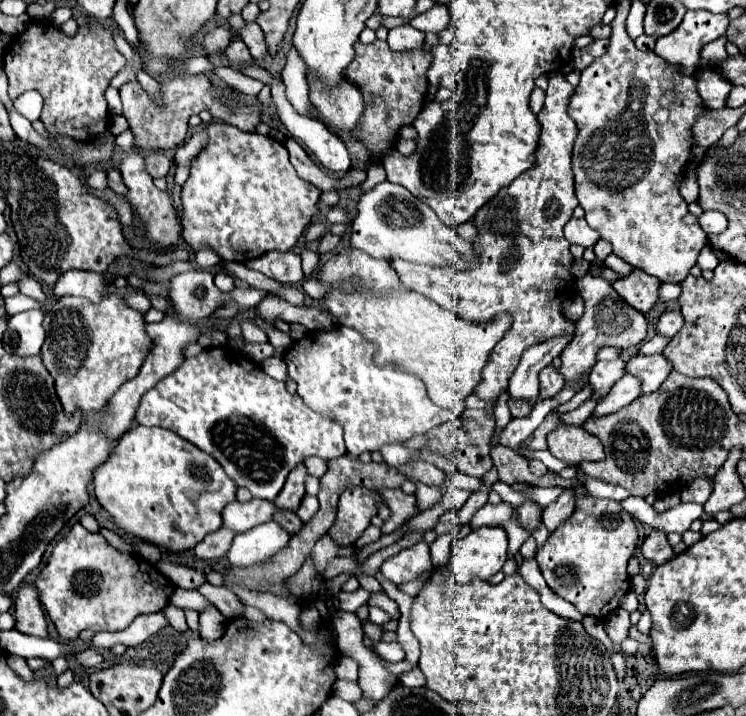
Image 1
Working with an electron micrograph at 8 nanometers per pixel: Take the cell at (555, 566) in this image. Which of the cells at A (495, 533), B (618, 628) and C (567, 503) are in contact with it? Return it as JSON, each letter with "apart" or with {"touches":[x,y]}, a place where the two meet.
{"A":"apart","B":{"touches":[610,613]},"C":{"touches":[567,519]}}

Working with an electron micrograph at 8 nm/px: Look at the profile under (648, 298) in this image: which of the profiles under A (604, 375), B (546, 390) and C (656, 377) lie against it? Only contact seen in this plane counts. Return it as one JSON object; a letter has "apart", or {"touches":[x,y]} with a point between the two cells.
{"A":"apart","B":"apart","C":"apart"}

